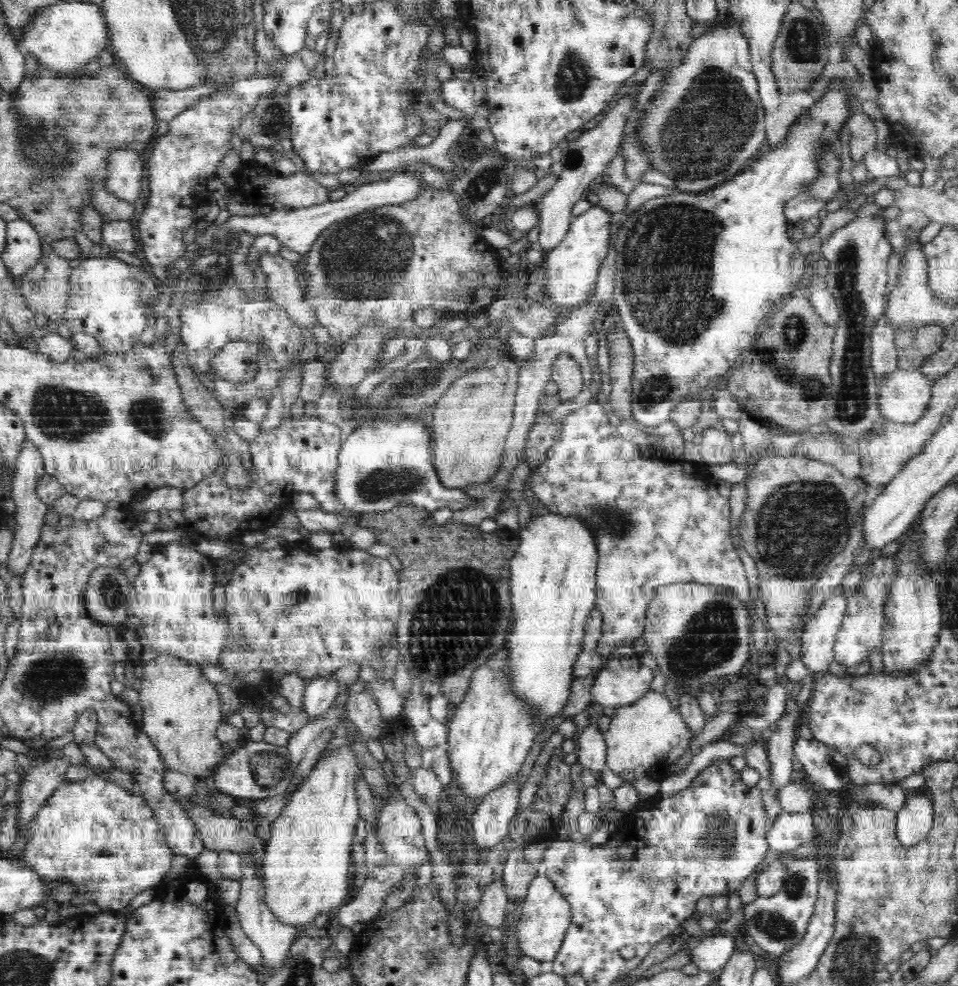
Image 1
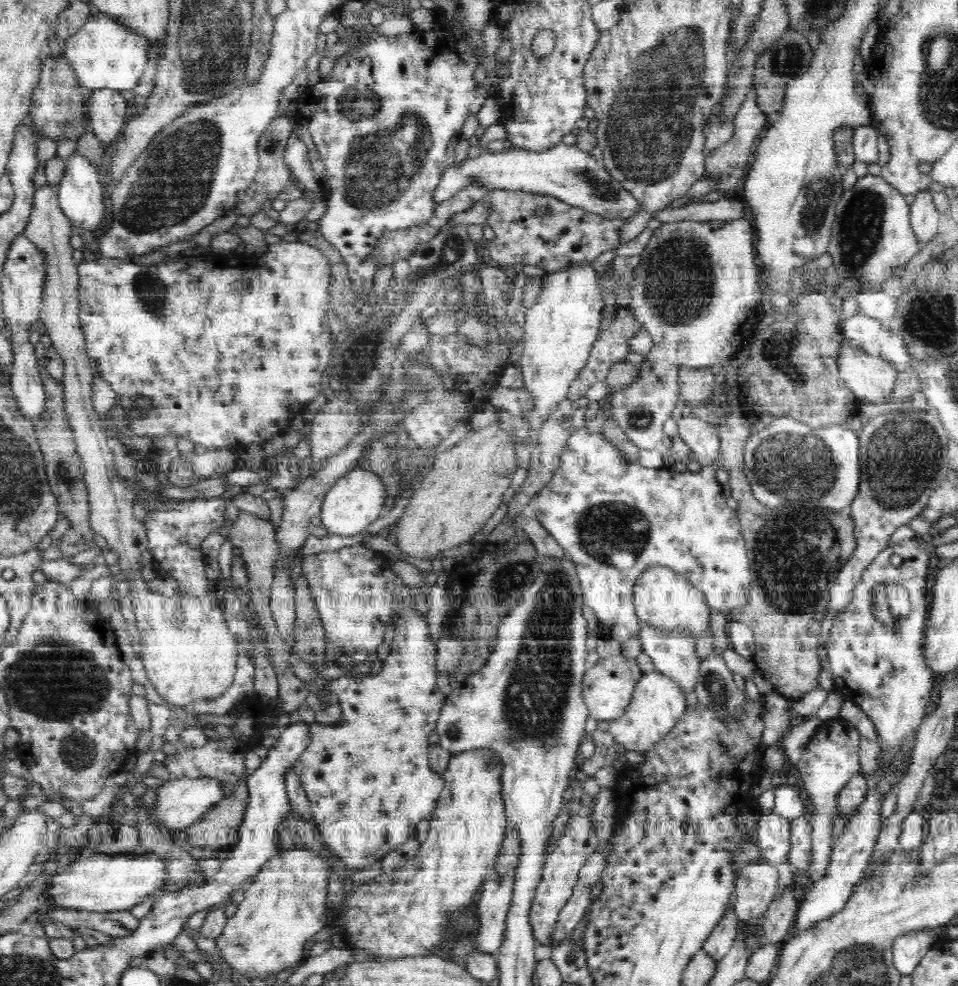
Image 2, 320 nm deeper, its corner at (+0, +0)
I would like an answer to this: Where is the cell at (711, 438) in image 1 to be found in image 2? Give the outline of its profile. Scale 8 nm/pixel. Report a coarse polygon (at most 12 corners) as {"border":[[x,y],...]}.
{"border":[[694,413],[677,421],[679,438],[701,465],[721,460],[717,425]]}

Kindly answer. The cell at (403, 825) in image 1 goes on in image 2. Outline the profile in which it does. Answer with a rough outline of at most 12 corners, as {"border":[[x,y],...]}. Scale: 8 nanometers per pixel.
{"border":[[424,615],[375,676],[327,684],[341,717],[294,767],[354,873],[417,838],[444,791],[446,696]]}

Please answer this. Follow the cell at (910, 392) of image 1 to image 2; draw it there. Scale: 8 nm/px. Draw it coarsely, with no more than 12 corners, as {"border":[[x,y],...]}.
{"border":[[840,349],[840,379],[858,400],[890,402],[896,364]]}

